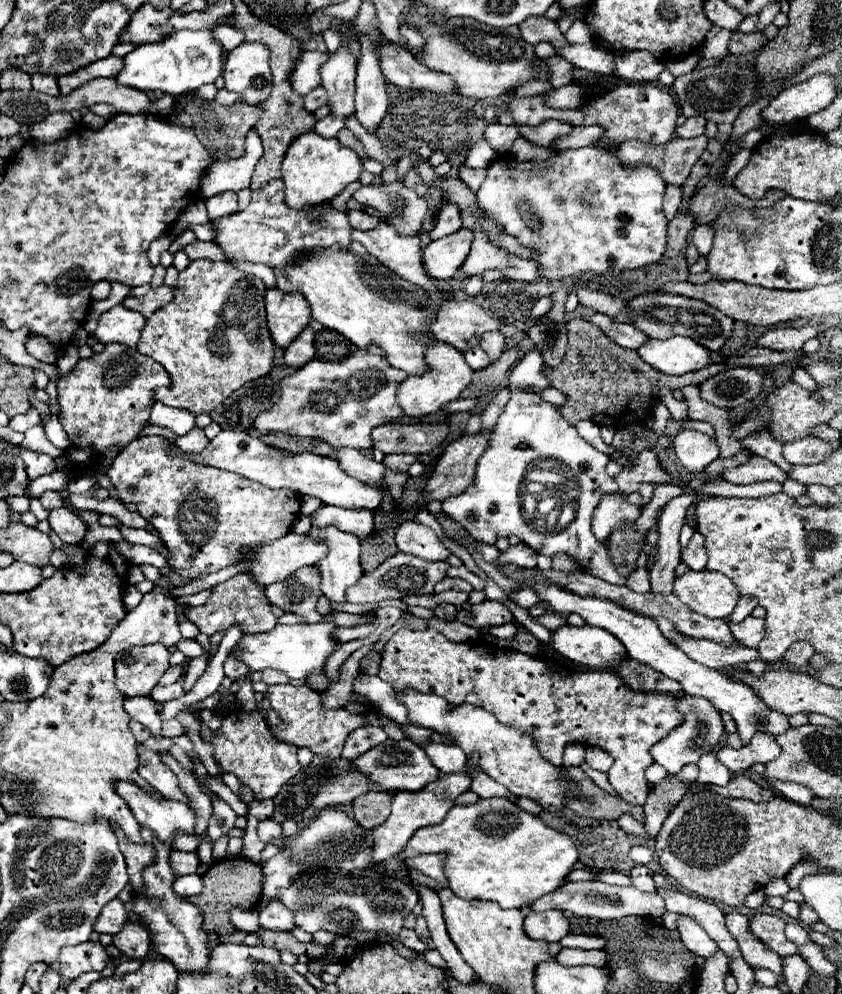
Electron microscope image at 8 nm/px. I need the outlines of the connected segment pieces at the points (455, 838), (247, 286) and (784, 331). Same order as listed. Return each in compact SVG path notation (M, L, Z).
M486 798L472 806L454 806L446 820L420 828L402 856L382 862L386 870L404 868L406 856L446 852L446 878L452 892L466 900L494 900L502 908L530 908L540 896L554 892L578 862L578 848L564 832L548 828L538 816L522 812L506 798Z
M192 260L190 266L180 272L174 294L176 296L168 306L160 308L146 320L146 326L138 342L138 352L160 362L172 378L170 388L162 388L156 392L158 402L190 410L198 416L202 412L212 412L234 390L238 390L254 378L266 376L272 370L274 342L266 326L266 286L260 278L238 270L228 260Z
M808 322L800 328L772 328L764 336L760 336L758 344L772 350L802 350L804 342L816 338L820 334L822 324Z

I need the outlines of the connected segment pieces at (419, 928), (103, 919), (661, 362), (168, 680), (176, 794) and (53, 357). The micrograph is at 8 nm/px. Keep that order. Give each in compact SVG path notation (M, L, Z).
M418 916L418 918L416 918L416 928L414 928L414 932L416 932L416 936L418 936L422 942L426 942L428 948L434 946L432 940L430 940L430 934L428 934L428 928L426 928L426 920L424 920L424 916Z
M114 898L110 900L110 904L106 904L106 908L102 908L94 924L94 930L100 934L118 934L126 924L126 920L128 920L128 912L124 902L120 898Z
M682 336L666 340L648 340L642 348L638 348L638 354L652 368L658 368L658 372L674 376L700 370L710 364L710 350Z
M183 663L175 666L170 666L169 669L164 673L162 678L159 680L159 685L165 686L176 682L181 676L183 667Z
M144 748L140 752L140 768L138 768L138 774L144 780L148 780L164 798L190 804L188 796L178 786L178 778L174 778L174 772L166 764L162 764L162 758L160 758L160 754L156 750Z
M30 336L26 340L26 350L28 354L32 354L36 360L46 362L46 364L54 364L58 360L58 352L56 348L42 336Z

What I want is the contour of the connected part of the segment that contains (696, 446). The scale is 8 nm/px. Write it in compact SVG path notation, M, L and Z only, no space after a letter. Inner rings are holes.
M682 430L674 438L674 452L682 466L690 472L702 472L720 454L718 444L696 430Z

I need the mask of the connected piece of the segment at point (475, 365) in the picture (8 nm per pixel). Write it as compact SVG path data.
M480 346L466 350L464 358L466 358L466 362L470 364L472 370L480 370L480 368L486 368L490 364L490 356Z

